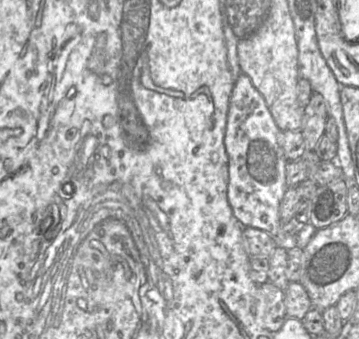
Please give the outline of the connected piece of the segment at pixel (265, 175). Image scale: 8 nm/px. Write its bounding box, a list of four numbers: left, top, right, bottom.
[224,73,305,240]

